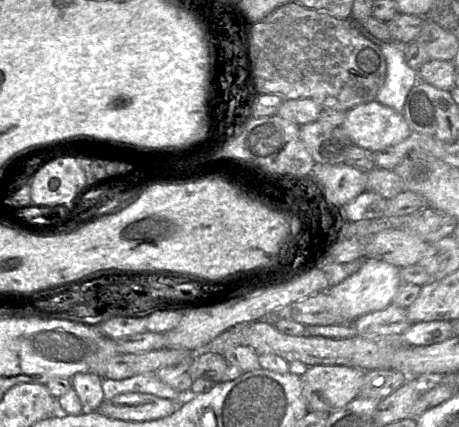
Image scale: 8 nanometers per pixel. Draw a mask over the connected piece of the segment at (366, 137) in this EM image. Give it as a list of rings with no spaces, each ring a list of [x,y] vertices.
[[[377,100],[348,110],[341,127],[354,145],[372,152],[397,145],[412,132],[402,113]]]

